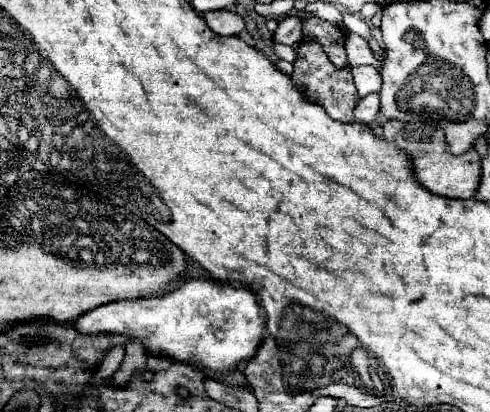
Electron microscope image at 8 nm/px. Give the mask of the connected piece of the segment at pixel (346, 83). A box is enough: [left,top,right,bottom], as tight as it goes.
[292,42,360,122]

